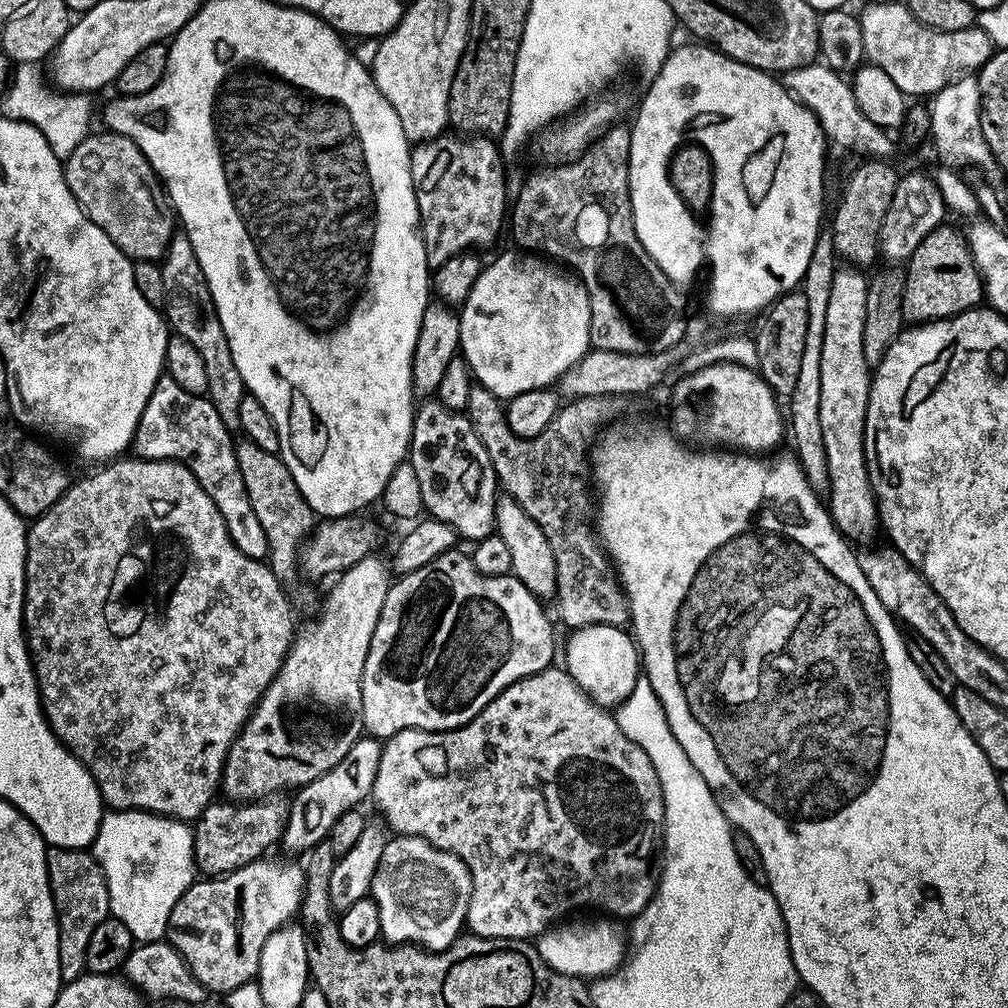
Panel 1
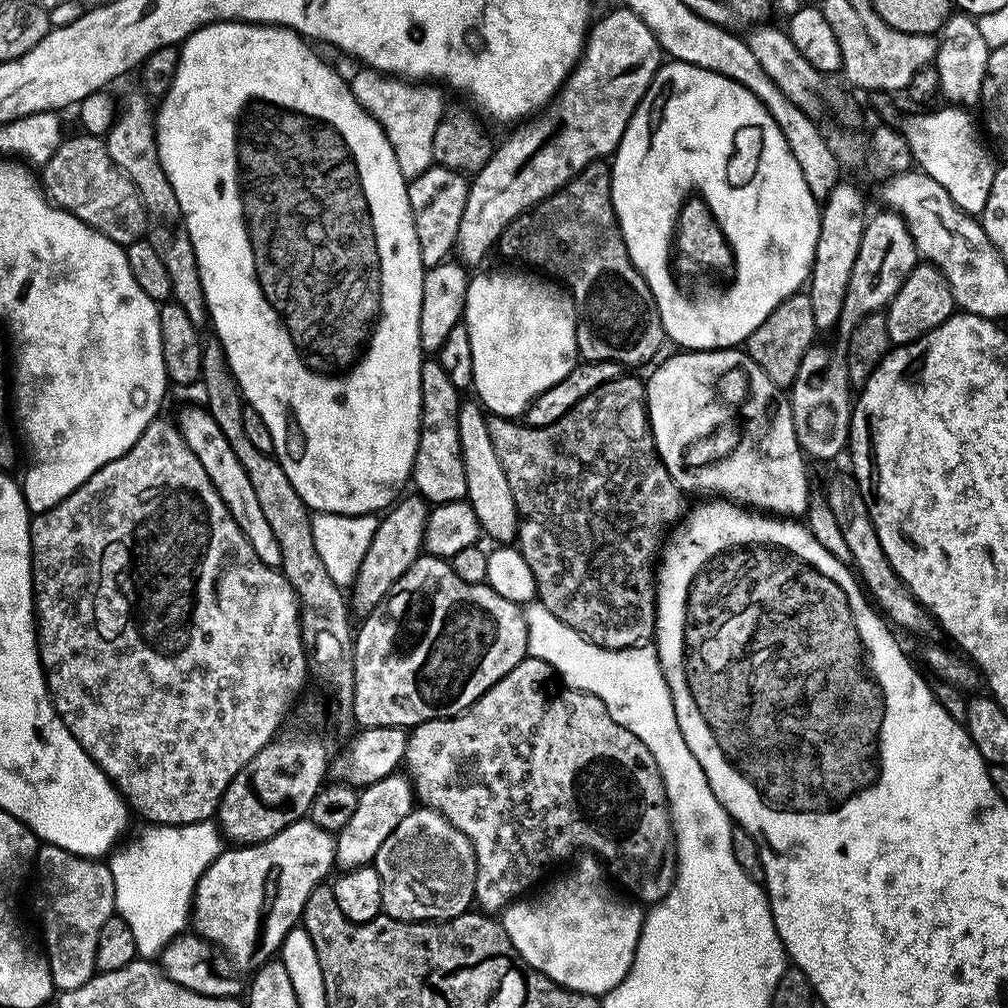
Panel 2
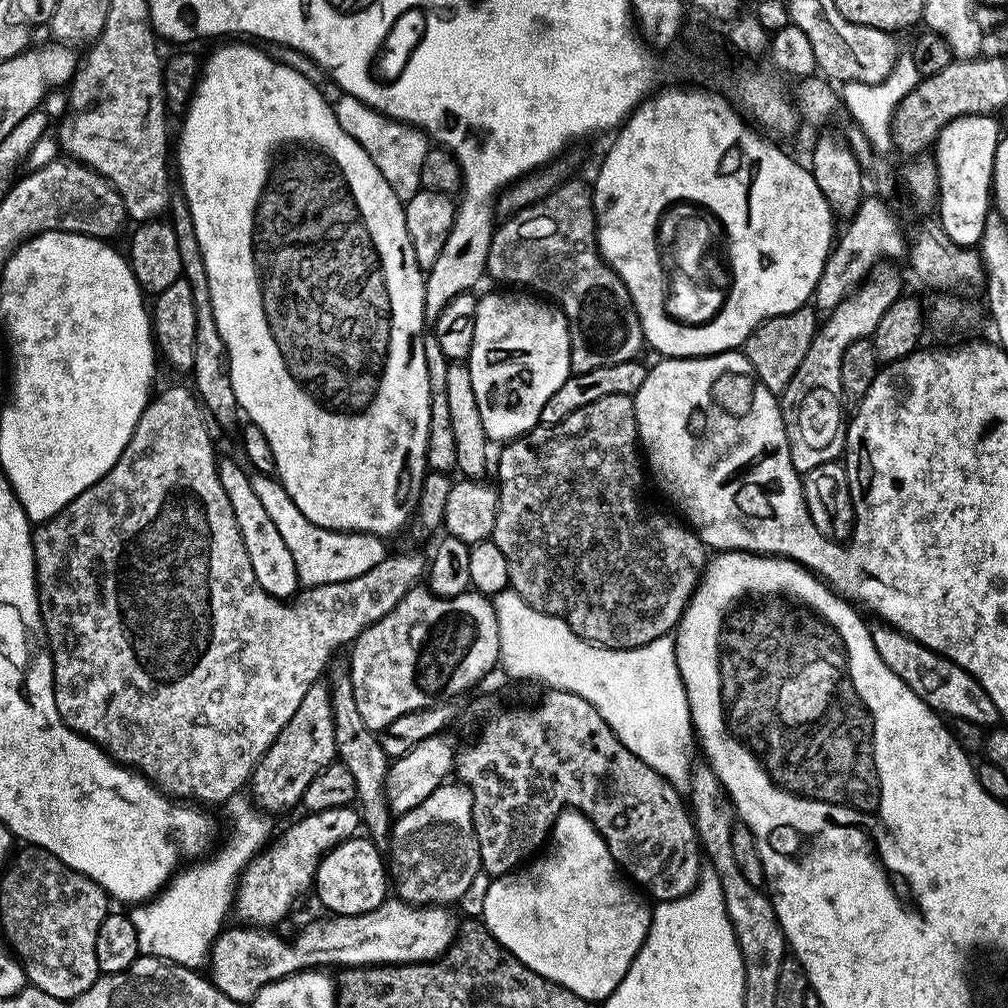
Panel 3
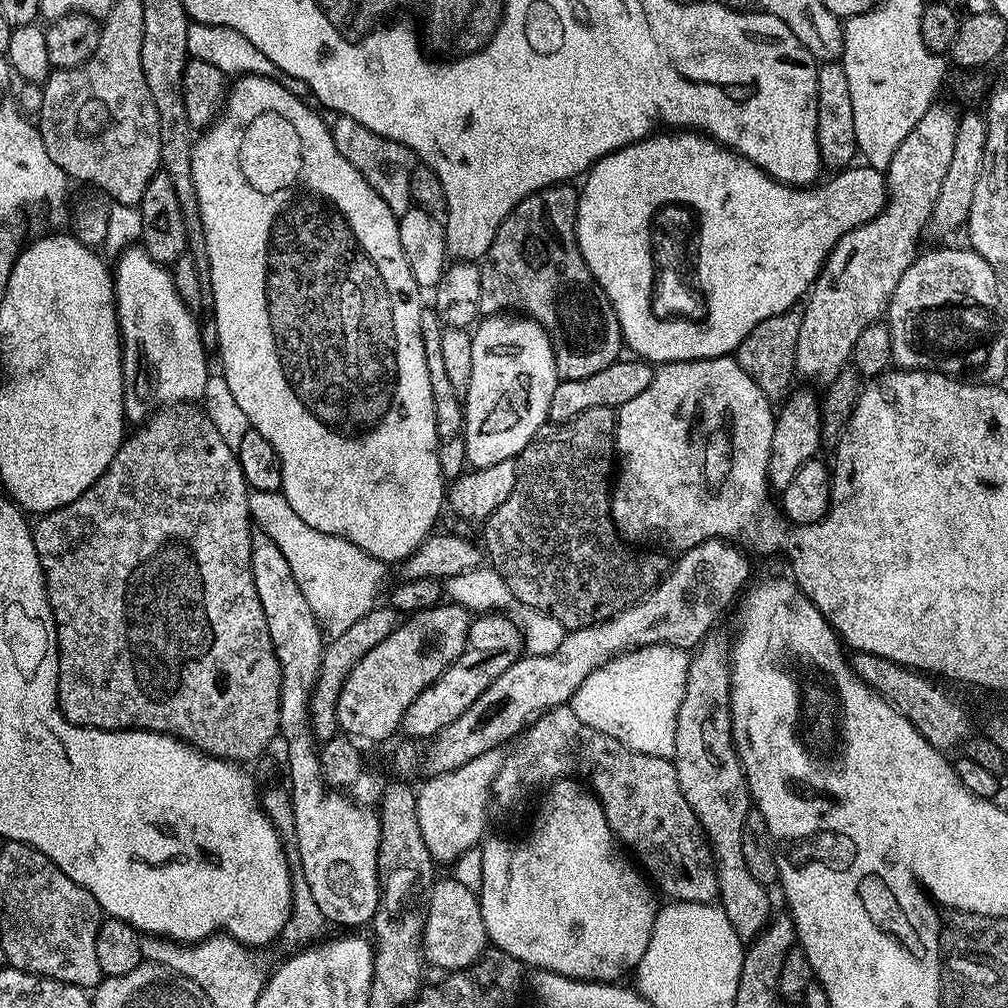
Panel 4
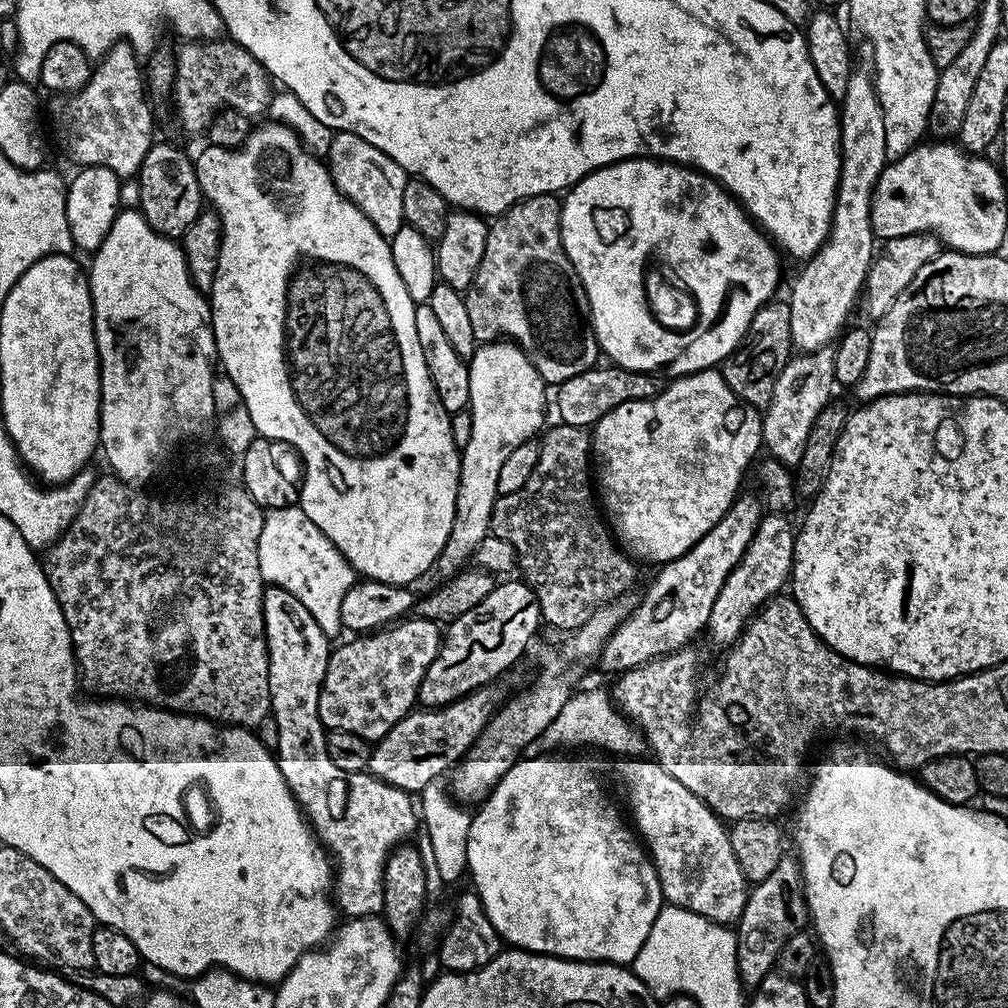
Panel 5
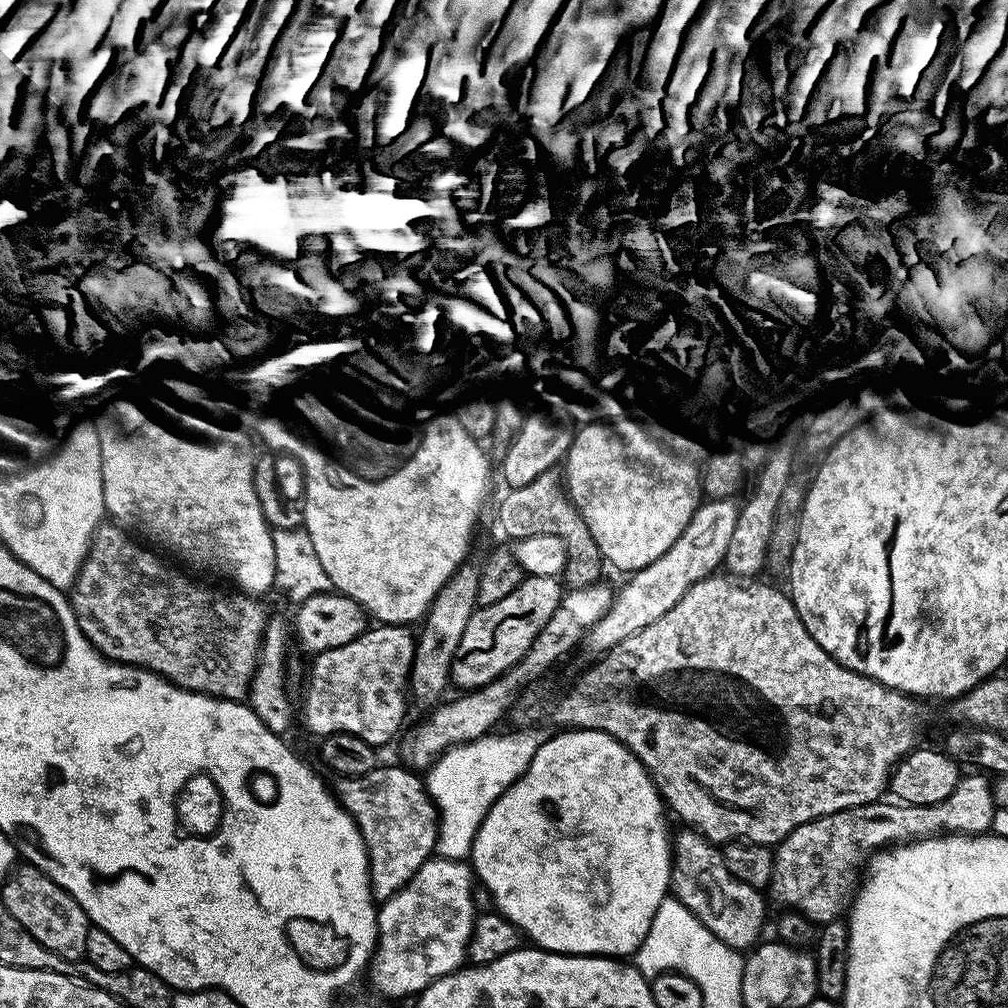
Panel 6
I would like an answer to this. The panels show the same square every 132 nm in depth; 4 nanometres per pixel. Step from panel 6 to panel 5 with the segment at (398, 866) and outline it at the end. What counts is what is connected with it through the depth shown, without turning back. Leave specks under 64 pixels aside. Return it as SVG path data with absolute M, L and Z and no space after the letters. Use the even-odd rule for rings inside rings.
M273 586L265 587L264 633L268 643L270 666L270 719L278 726L278 746L274 749L276 765L282 770L282 778L286 778L286 786L290 786L292 797L300 805L304 819L311 824L316 839L331 853L338 865L338 895L334 900L335 907L341 913L344 911L345 917L348 918L379 916L384 911L384 867L393 848L412 838L416 828L418 832L417 805L409 793L382 782L369 771L347 772L330 762L330 754L326 750L328 732L318 714L318 698L322 694L322 682L326 678L330 639L323 632L322 626L314 620L313 614L286 590Z

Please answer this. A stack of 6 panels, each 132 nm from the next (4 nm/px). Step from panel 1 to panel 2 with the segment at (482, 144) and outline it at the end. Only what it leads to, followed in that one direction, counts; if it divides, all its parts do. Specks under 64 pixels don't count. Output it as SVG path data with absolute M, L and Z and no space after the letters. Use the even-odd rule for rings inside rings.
M433 166L408 186L410 210L418 230L418 250L422 250L425 269L436 270L447 256L453 255L458 238L458 222L462 222L462 210L466 210L469 181L461 173L449 168Z

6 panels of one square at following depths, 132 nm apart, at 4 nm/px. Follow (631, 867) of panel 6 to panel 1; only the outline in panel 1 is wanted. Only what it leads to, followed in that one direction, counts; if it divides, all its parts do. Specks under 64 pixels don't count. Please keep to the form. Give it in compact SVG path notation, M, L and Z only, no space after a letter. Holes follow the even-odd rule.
M615 919L576 920L573 924L560 922L538 937L535 946L550 968L567 976L599 978L609 976L626 959L626 932Z

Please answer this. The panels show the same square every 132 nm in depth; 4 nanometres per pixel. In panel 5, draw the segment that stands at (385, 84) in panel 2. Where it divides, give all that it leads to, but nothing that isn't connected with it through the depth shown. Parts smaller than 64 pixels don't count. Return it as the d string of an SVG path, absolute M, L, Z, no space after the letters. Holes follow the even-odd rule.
M336 132L333 140L328 144L328 156L326 163L328 173L332 175L332 181L336 188L348 200L352 200L374 222L378 231L391 237L398 234L398 230L404 225L402 214L402 190L406 190L410 179L409 173L404 171L390 154L382 154L378 146L370 146L366 138L358 138L353 132Z

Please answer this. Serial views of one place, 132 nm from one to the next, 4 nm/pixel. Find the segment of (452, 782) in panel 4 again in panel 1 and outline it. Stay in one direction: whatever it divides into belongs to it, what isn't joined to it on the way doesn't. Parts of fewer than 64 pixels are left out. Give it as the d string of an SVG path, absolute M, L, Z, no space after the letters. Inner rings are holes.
M396 836L385 843L378 870L374 870L370 898L378 906L380 935L389 945L414 944L429 950L449 948L461 935L468 919L468 903L472 893L470 870L454 854L435 848L417 836Z

